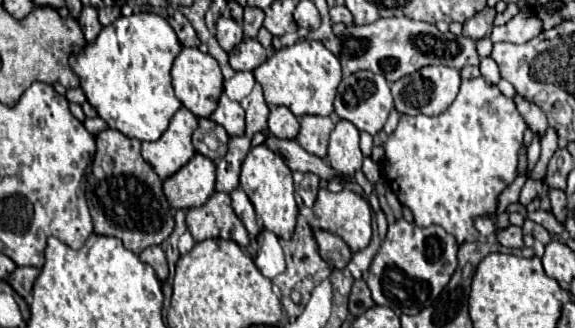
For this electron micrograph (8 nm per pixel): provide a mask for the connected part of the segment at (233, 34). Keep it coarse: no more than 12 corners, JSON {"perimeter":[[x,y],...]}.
{"perimeter":[[221,16],[217,20],[219,46],[231,52],[243,40],[243,28]]}

